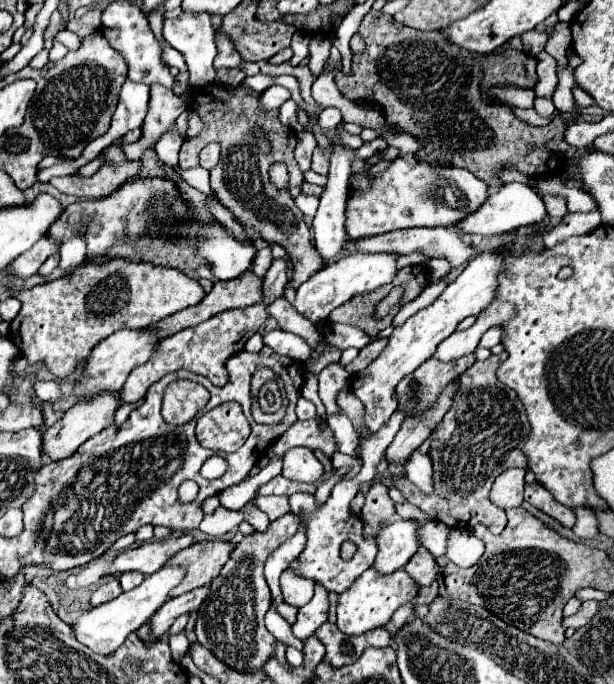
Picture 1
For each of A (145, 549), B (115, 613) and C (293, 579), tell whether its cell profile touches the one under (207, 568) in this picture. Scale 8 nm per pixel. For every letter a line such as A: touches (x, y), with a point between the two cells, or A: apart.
A: touches (179, 551)
B: touches (182, 579)
C: apart

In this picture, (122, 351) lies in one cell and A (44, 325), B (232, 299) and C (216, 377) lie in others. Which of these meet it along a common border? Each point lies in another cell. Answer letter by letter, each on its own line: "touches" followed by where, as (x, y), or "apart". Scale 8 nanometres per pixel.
A: touches (114, 333)
B: touches (157, 331)
C: touches (141, 365)

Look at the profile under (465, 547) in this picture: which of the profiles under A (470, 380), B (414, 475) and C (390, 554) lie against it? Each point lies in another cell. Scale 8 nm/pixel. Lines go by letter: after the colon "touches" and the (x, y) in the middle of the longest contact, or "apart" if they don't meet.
A: touches (461, 527)
B: apart
C: apart

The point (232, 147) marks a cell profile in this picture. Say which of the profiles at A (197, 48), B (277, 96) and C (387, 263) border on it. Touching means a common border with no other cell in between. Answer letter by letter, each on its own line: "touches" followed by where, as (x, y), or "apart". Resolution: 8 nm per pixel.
A: touches (203, 86)
B: touches (262, 107)
C: touches (308, 276)

